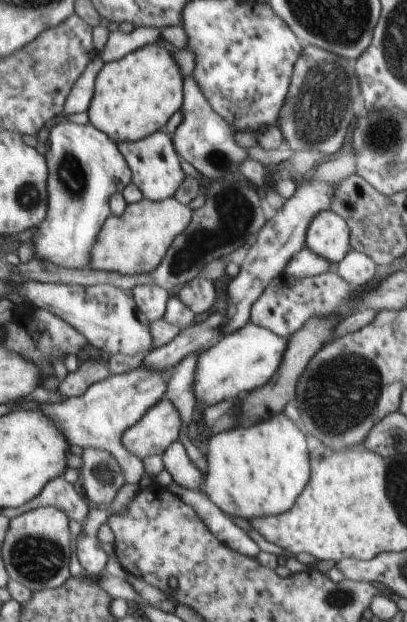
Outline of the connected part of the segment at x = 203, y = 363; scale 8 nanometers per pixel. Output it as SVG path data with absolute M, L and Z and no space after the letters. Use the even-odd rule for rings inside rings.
M248 321L238 330L220 337L197 358L193 393L201 412L228 398L244 396L268 382L280 366L287 338Z

